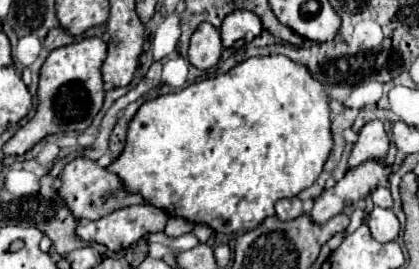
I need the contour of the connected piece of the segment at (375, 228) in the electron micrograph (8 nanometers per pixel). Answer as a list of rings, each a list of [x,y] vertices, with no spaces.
[[[375,206],[367,218],[367,226],[377,242],[391,242],[399,234],[399,220],[393,214],[393,210],[387,208]]]

